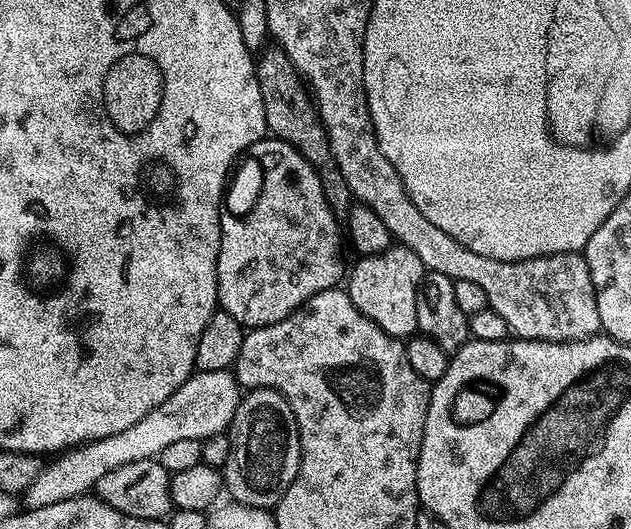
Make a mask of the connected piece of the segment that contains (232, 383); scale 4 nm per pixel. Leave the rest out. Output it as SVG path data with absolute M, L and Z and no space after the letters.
M208 370L207 372L195 371L193 376L188 377L185 382L178 387L176 394L169 396L156 410L148 410L136 426L128 426L128 430L120 430L120 434L112 434L108 438L90 440L87 444L78 444L75 448L68 448L65 452L59 452L53 457L51 462L43 463L40 474L36 474L36 480L23 492L20 500L26 508L39 508L40 506L52 506L55 502L64 502L68 498L85 496L91 490L97 489L100 478L104 474L112 474L112 470L117 470L120 466L128 466L128 462L144 462L153 460L160 454L160 450L165 450L171 442L177 442L179 438L196 438L197 440L207 440L212 434L226 432L230 427L232 418L236 414L236 406L244 395L238 380L233 371L230 370Z

